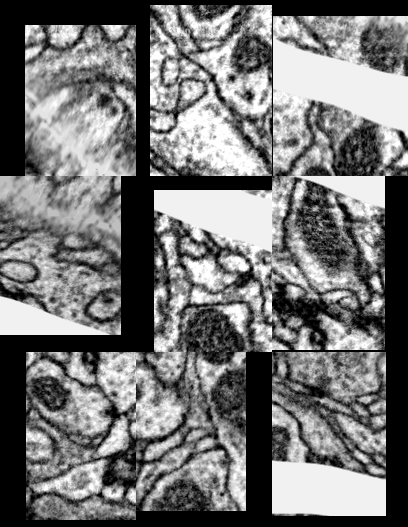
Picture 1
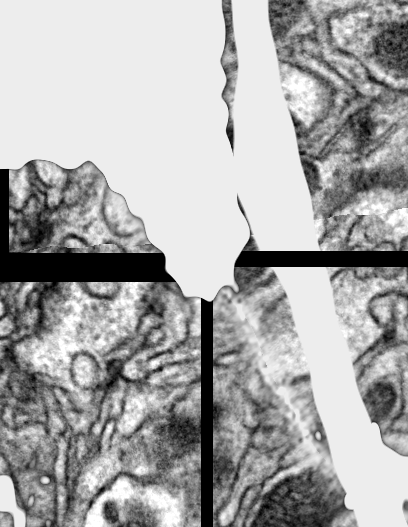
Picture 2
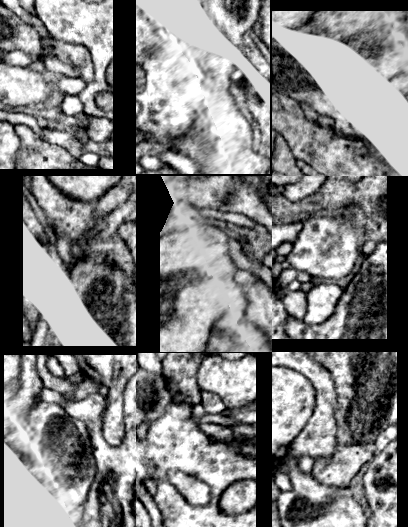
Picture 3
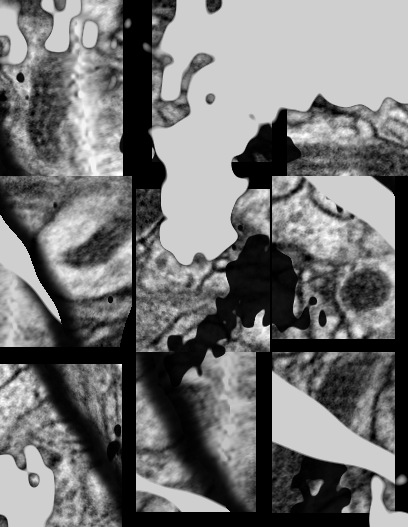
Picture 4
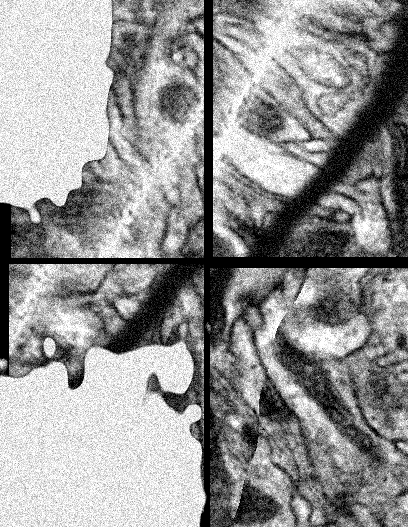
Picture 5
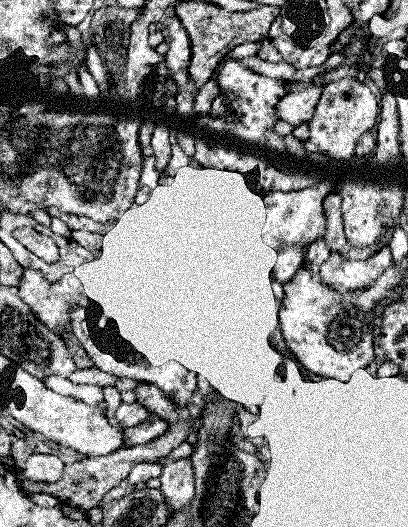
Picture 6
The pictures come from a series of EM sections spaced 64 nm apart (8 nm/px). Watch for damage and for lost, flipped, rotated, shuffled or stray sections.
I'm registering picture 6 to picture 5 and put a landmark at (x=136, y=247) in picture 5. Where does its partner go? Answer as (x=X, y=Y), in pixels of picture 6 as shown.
(x=111, y=208)

